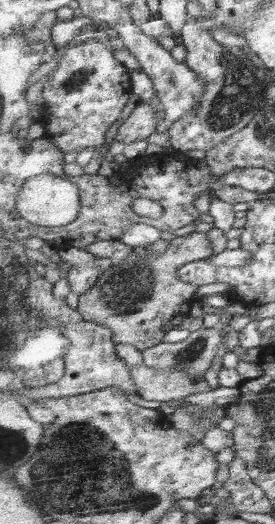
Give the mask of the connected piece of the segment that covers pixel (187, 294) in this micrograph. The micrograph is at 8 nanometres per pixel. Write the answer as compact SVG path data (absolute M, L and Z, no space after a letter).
M193 231L175 237L162 253L150 251L148 257L138 257L133 251L123 257L98 279L98 282L78 298L77 309L87 321L112 329L116 344L134 346L141 351L165 341L168 330L190 317L198 285L182 280L179 269L187 264L206 260L214 252L206 233Z

